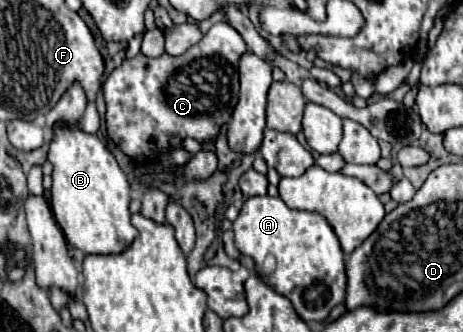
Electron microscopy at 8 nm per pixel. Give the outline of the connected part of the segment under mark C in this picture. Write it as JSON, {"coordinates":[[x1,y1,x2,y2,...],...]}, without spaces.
{"coordinates":[[216,23,204,35,204,39,182,55,174,57,162,53,160,57,146,57,138,53,132,59,124,59,104,81,104,101,106,101,106,129,108,137,116,147,130,159,144,163,146,159,158,159,158,155,172,151,172,137,180,139,180,147,186,137,192,137,200,143,214,143,220,127,226,125,232,117,232,111,238,103,238,59,246,51,244,39,228,23]]}

